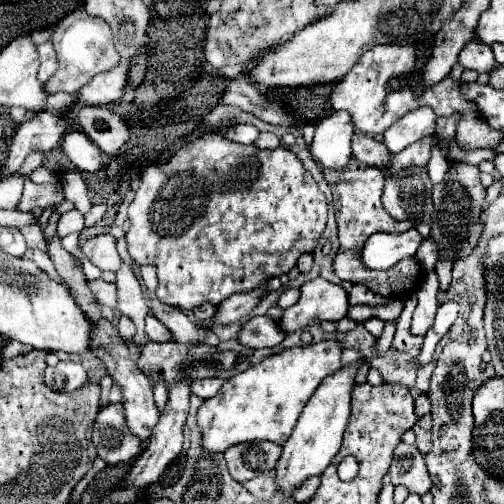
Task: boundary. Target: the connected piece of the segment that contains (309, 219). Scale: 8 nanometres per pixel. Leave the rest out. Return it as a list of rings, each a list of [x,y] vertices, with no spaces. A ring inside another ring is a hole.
[[[206,133],[206,135],[198,137],[196,141],[184,145],[168,163],[148,167],[142,173],[140,187],[134,193],[132,203],[128,205],[128,219],[130,219],[130,229],[126,233],[128,255],[138,265],[156,265],[156,273],[158,273],[156,297],[162,303],[172,305],[172,307],[196,309],[202,303],[218,305],[220,301],[224,301],[232,293],[252,291],[258,285],[262,285],[266,279],[270,279],[274,275],[288,273],[296,265],[296,261],[298,261],[298,257],[302,253],[314,251],[316,245],[318,245],[318,239],[320,239],[320,235],[324,231],[324,225],[326,225],[326,197],[320,191],[320,187],[314,183],[312,175],[302,165],[302,161],[296,157],[296,153],[292,153],[290,149],[284,149],[284,147],[278,147],[278,149],[272,149],[272,151],[270,149],[258,149],[256,145],[234,143],[234,141],[226,139],[226,137],[222,137],[220,133]]]

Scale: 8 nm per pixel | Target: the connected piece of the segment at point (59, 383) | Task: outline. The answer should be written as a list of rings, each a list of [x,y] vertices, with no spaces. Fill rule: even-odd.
[[[60,361],[56,367],[48,367],[44,375],[46,387],[58,393],[72,393],[86,385],[88,373],[80,363]]]

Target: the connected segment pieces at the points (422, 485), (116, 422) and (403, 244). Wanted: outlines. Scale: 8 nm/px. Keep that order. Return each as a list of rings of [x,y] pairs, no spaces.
[[[400,443],[394,451],[394,459],[390,465],[390,477],[394,485],[406,485],[412,493],[426,493],[432,487],[430,473],[424,463],[424,455],[414,447]]]
[[[120,403],[108,405],[96,417],[92,441],[98,449],[98,457],[110,465],[128,463],[140,455],[142,441],[130,433],[124,409]]]
[[[414,227],[402,235],[376,233],[368,237],[360,259],[368,269],[390,269],[398,261],[414,257],[420,243],[422,235]]]

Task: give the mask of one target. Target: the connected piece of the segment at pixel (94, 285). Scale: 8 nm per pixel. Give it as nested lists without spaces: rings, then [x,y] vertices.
[[[96,279],[96,281],[88,281],[88,287],[100,305],[108,305],[108,307],[118,305],[118,289],[114,283],[106,283],[102,279]]]

